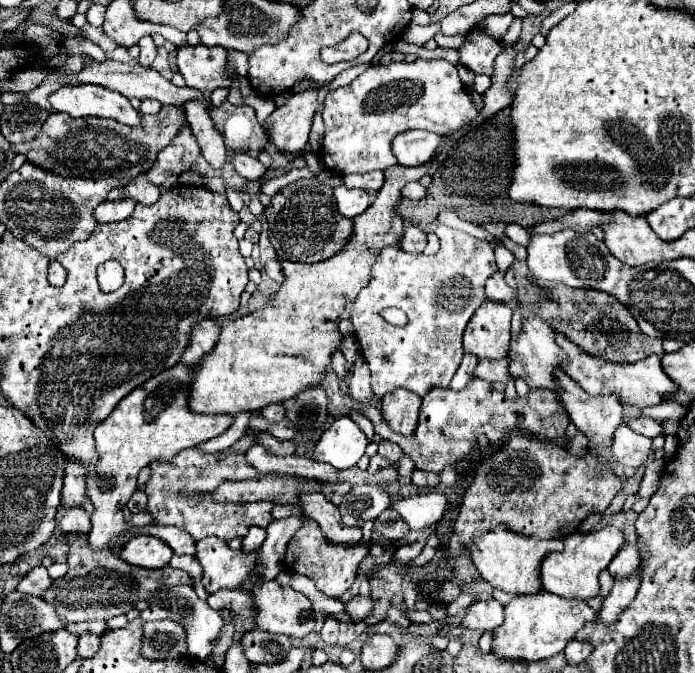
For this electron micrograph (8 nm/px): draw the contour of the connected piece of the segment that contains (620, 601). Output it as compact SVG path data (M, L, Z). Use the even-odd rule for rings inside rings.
M644 557L640 559L640 565L624 579L614 579L614 585L610 589L610 595L602 603L600 619L606 623L614 623L618 619L618 613L626 609L626 605L636 597L638 585L640 585L640 575L642 575L642 565Z

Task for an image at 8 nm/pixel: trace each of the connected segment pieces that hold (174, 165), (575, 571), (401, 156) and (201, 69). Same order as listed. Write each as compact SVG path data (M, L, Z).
M182 123L178 135L172 139L172 143L166 149L162 149L156 163L148 171L150 183L160 187L170 175L180 175L188 171L196 163L198 155L200 147L194 139L194 133L190 131L188 123Z
M602 527L592 533L574 532L564 537L564 551L548 553L540 563L542 591L554 593L564 599L588 599L600 593L598 573L608 567L610 557L622 547L624 535L616 527Z
M430 131L400 133L392 141L392 153L400 165L418 167L418 165L428 163L438 153L440 139L442 139L442 135L436 135Z
M206 45L178 47L178 69L188 87L200 89L204 99L218 87L230 87L232 79L226 75L226 49Z

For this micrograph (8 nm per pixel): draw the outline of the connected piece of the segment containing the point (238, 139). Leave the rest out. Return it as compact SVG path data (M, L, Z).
M224 101L218 107L210 107L210 117L214 119L227 149L259 151L268 143L266 129L258 122L256 111L248 105L232 105L230 101Z

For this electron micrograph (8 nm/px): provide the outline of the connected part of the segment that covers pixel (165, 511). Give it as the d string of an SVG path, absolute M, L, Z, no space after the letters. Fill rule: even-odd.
M192 447L192 449L180 451L170 461L154 461L150 467L152 467L152 477L144 489L148 495L146 509L156 517L158 525L180 527L188 531L196 541L208 535L216 535L224 541L230 541L232 537L244 537L250 525L266 527L272 521L272 515L270 515L272 505L266 505L266 501L256 501L246 505L224 505L224 503L212 503L211 499L202 495L216 489L222 481L260 477L260 473L256 473L248 465L244 453L232 453L226 459L216 459L216 455L202 453L196 447Z

